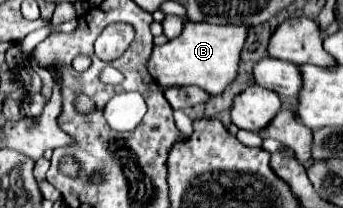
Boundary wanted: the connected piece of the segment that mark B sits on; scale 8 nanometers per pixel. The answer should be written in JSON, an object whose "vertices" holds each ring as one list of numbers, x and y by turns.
{"vertices":[[186,22,180,36,168,40,162,46,154,46,148,58,148,72,160,88,168,86,198,86,208,94,220,94,234,78,238,70,240,50,244,46,246,26,216,26]]}

